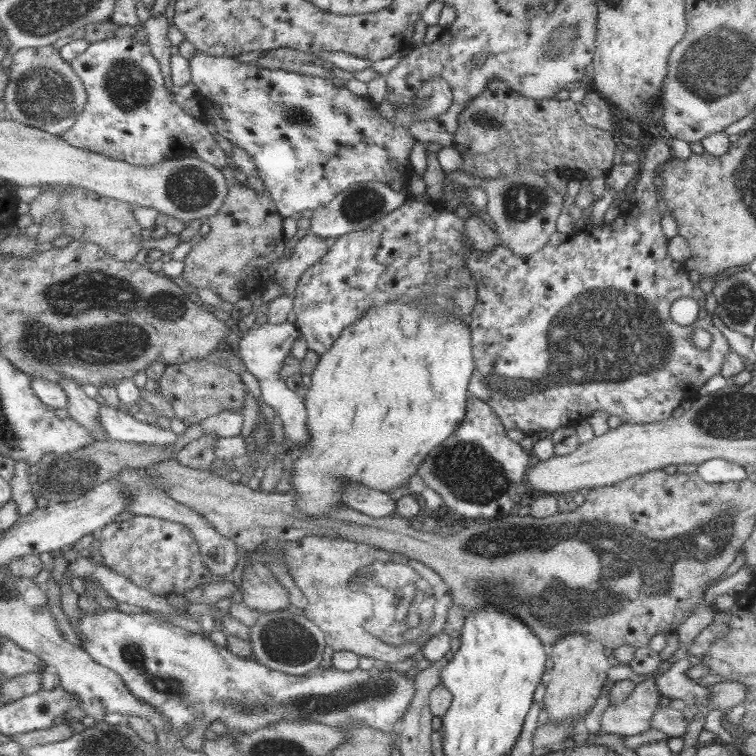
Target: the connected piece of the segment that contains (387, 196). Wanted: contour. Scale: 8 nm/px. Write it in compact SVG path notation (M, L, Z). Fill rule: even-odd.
M379 181L354 184L353 187L340 192L326 207L314 210L311 218L311 232L325 238L339 238L350 232L365 230L378 223L383 216L403 206L409 197L410 192L407 187L405 187L405 192L396 192L387 183Z

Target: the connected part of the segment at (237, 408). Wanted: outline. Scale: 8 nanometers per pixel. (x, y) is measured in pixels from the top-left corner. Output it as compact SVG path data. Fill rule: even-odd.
M191 359L186 363L170 364L158 381L160 392L167 397L177 419L186 425L203 423L203 420L221 412L243 413L247 384L236 372L225 365L205 359Z

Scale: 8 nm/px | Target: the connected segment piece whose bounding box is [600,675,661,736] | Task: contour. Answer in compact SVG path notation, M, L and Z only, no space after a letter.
M657 675L645 680L638 679L635 682L631 694L627 695L627 698L616 702L615 704L608 705L600 716L600 730L607 734L625 736L641 734L649 729L652 714L661 697L655 684L656 677Z

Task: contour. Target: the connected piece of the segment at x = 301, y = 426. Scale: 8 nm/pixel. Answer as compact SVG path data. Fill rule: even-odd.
M265 322L263 325L254 325L251 330L241 332L239 341L239 356L246 364L246 368L257 380L261 386L261 396L263 402L269 405L281 418L285 436L293 440L300 450L306 449L306 444L310 441L310 432L308 429L309 413L305 399L297 392L287 388L287 384L282 378L282 366L285 359L293 354L295 342L302 337L297 326L291 322L281 324L270 324Z

